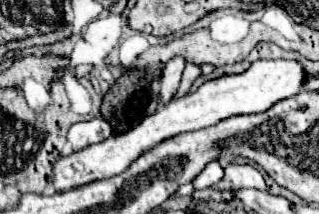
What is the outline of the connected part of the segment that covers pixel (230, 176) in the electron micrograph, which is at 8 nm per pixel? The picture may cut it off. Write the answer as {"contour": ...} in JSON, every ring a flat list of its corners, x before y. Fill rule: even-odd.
{"contour":[[227,163,223,167,225,175,217,183,217,189,221,191,231,191,239,187,255,187,255,189,265,189,265,181,261,173,249,165,249,163]]}

